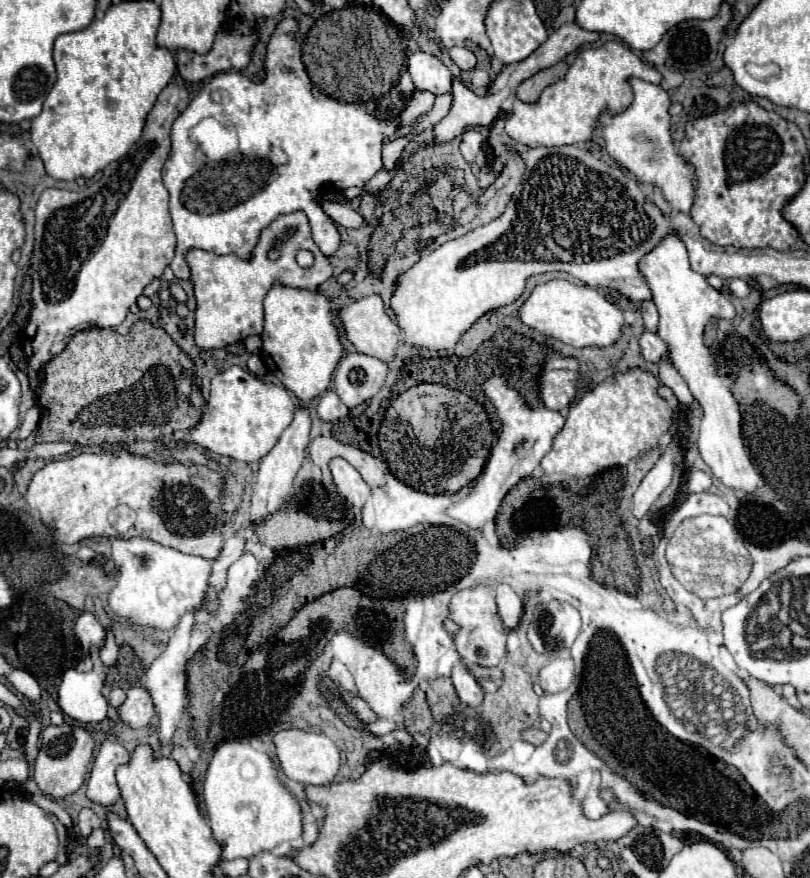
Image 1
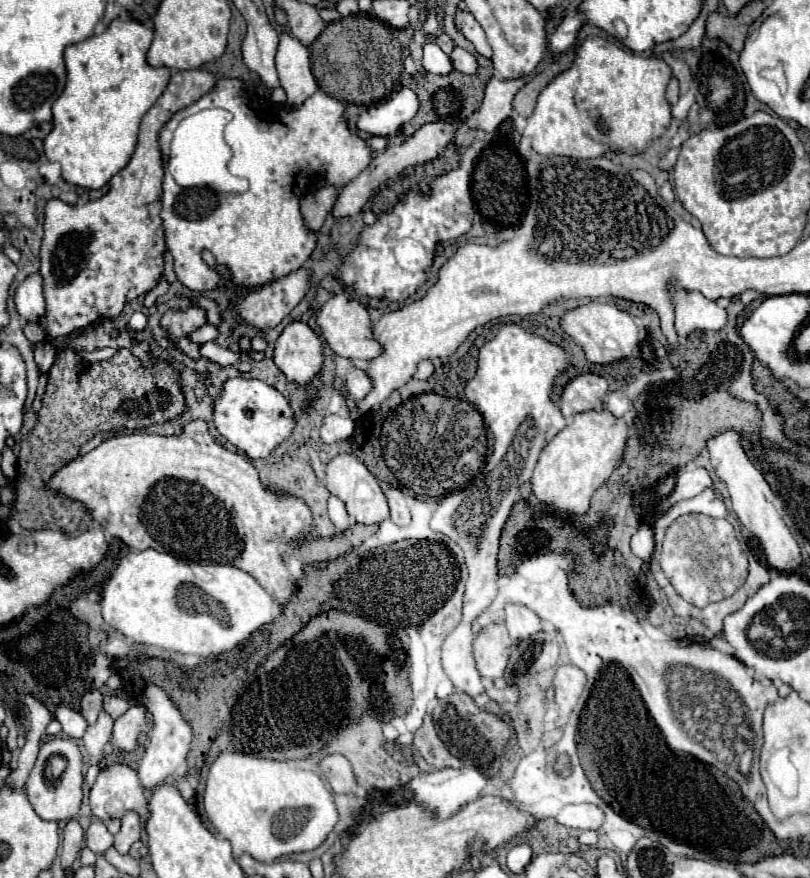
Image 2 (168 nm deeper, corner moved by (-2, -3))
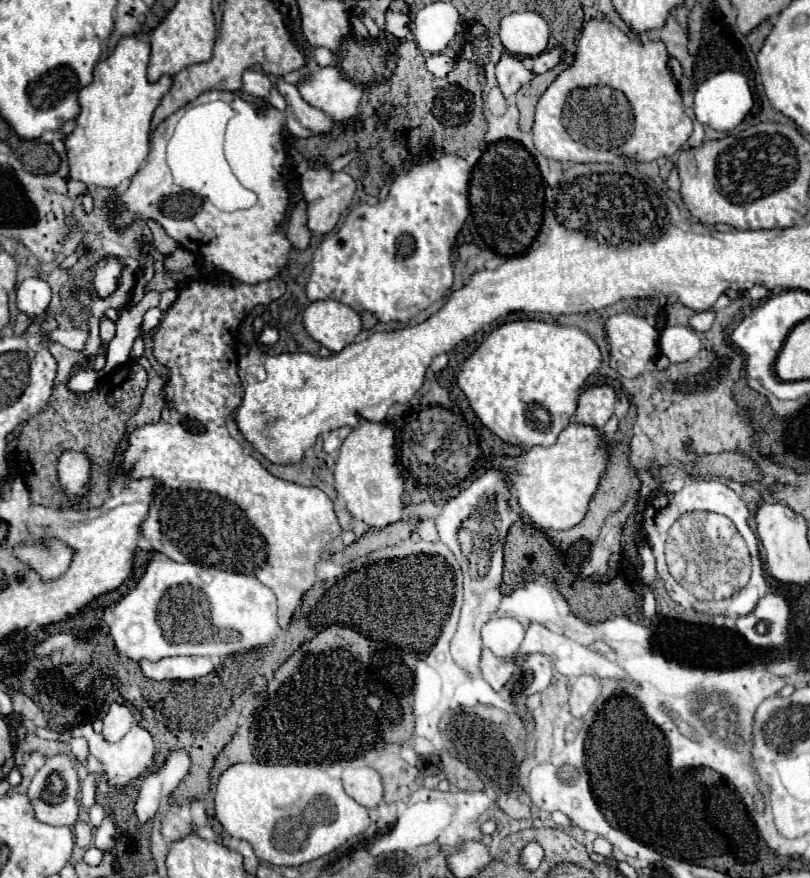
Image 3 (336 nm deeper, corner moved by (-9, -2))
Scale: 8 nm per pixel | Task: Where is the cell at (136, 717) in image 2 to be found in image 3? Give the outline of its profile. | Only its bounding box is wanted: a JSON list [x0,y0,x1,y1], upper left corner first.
[71,724,155,786]

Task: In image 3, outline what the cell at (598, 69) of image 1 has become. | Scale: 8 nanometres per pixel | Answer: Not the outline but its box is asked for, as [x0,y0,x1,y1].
[533,20,691,164]

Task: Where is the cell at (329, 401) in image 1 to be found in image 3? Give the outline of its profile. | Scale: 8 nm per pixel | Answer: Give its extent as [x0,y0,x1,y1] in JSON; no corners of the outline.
[323,426,351,454]

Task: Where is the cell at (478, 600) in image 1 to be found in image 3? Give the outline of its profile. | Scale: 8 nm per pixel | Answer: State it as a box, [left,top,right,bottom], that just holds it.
[481,648,515,690]

